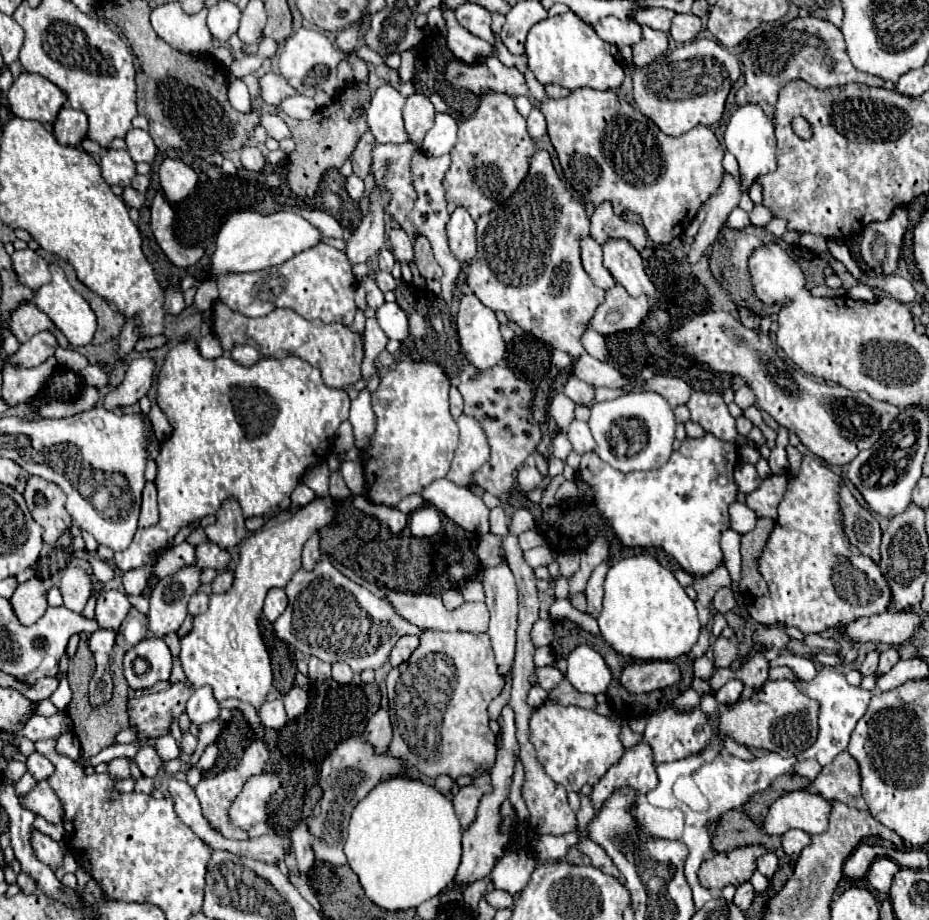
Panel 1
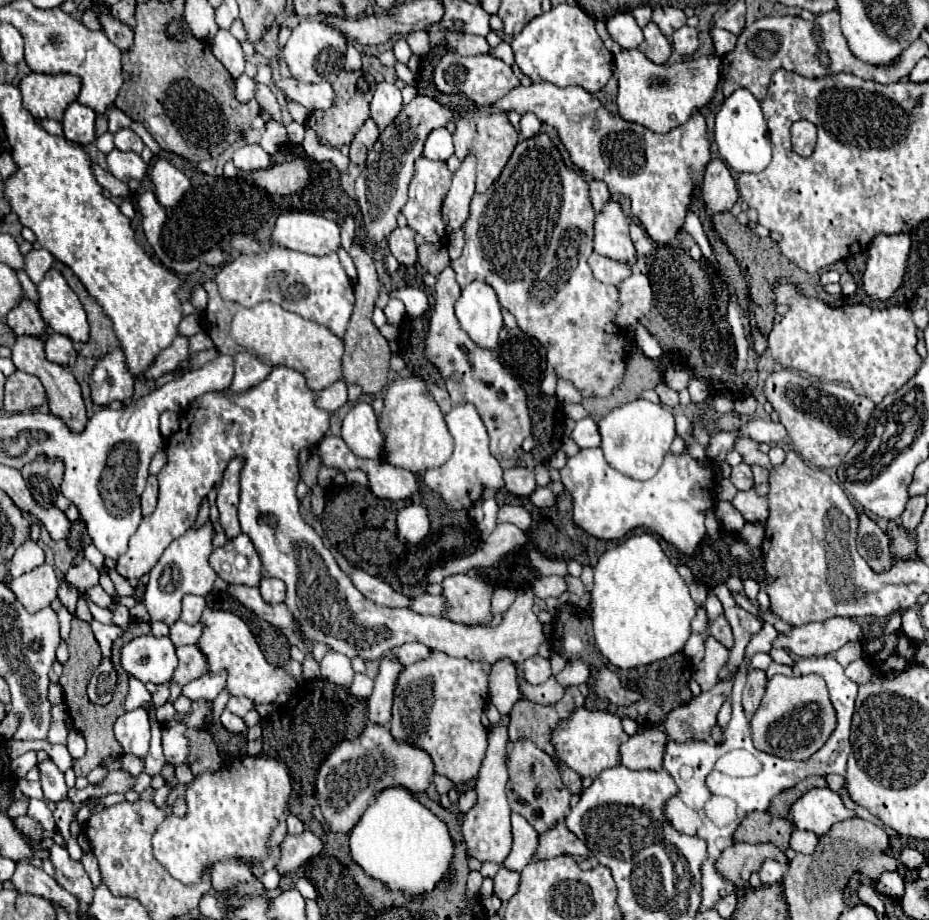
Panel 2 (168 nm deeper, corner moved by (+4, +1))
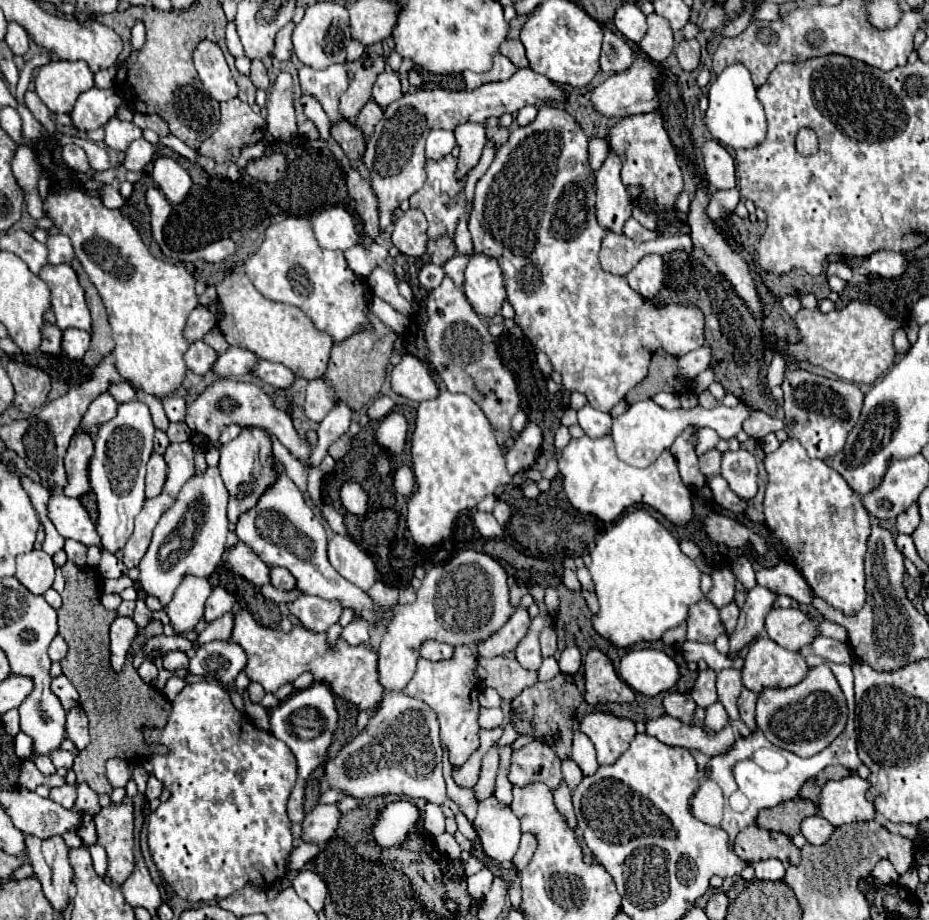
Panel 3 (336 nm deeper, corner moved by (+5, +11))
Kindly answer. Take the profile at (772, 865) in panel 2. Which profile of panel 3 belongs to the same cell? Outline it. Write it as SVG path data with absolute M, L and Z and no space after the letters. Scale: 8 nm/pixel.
M761 860L753 864L757 880L781 880L785 876L785 868L779 860Z

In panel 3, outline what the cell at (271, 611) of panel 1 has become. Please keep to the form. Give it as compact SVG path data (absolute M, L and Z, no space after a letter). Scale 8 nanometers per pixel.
M271 568L271 584L281 590L293 590L297 586L297 580L287 568Z

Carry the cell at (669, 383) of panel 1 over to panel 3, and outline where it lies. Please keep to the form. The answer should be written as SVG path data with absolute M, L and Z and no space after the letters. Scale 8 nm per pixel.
M701 346L697 350L691 350L689 354L679 358L679 366L681 366L681 374L685 378L693 380L697 374L701 374L703 370L707 370L711 366L711 348Z

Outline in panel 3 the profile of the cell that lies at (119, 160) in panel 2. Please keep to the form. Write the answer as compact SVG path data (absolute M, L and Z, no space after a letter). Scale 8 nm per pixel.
M139 138L135 142L131 142L129 150L127 150L127 156L125 156L125 162L123 166L127 170L133 170L133 172L141 172L145 168L147 162L151 162L155 154L155 146L151 142L147 142L145 138Z

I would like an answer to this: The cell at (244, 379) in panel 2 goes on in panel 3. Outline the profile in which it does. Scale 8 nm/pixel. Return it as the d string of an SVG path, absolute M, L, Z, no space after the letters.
M259 360L253 374L275 388L291 388L295 382L295 374L289 368L285 368L279 362L269 362L269 360Z

